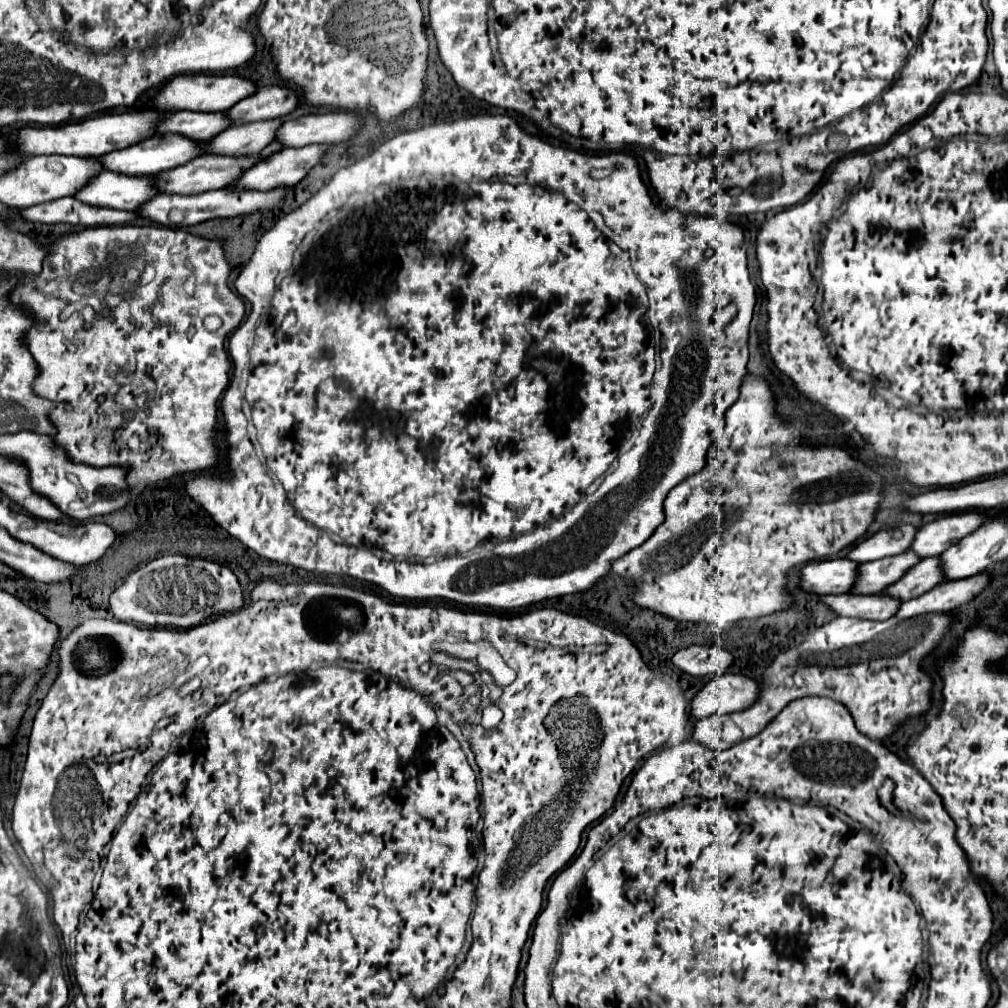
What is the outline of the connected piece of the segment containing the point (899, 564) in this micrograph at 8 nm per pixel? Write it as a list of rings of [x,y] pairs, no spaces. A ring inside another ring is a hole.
[[[903,553],[895,555],[895,557],[885,557],[885,559],[863,563],[857,569],[857,577],[855,577],[855,583],[849,593],[853,593],[853,595],[879,593],[889,583],[901,579],[905,569],[909,569],[909,565],[913,565],[913,563],[917,563],[917,557],[903,557]]]

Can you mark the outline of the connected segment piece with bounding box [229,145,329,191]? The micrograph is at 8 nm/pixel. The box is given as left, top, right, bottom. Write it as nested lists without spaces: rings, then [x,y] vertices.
[[[309,145],[301,149],[281,149],[253,167],[245,169],[235,183],[229,187],[233,191],[273,191],[277,187],[297,185],[307,171],[319,163],[321,155],[329,145]]]

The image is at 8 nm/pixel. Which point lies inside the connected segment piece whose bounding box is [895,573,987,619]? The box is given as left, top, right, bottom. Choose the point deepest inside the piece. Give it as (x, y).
(946, 596)

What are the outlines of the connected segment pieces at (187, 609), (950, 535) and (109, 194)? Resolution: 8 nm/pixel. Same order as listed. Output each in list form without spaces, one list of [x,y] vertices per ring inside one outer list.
[[[183,555],[153,559],[145,567],[133,571],[111,595],[111,611],[115,619],[149,627],[189,629],[207,621],[211,615],[235,611],[241,605],[243,593],[229,567],[205,559],[187,559]]]
[[[957,513],[953,517],[935,519],[917,529],[909,551],[913,551],[919,559],[937,557],[965,535],[973,533],[981,521],[985,521],[983,513]]]
[[[101,171],[75,193],[75,199],[93,207],[135,211],[145,199],[155,195],[149,189],[149,177],[125,177],[121,173]]]

